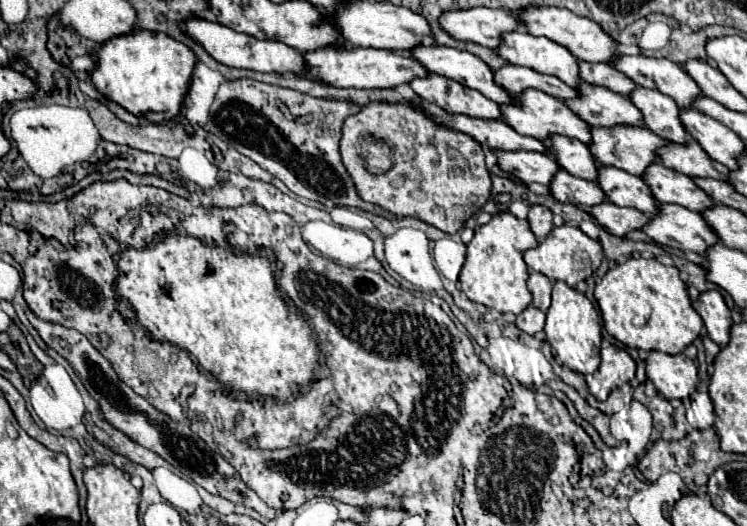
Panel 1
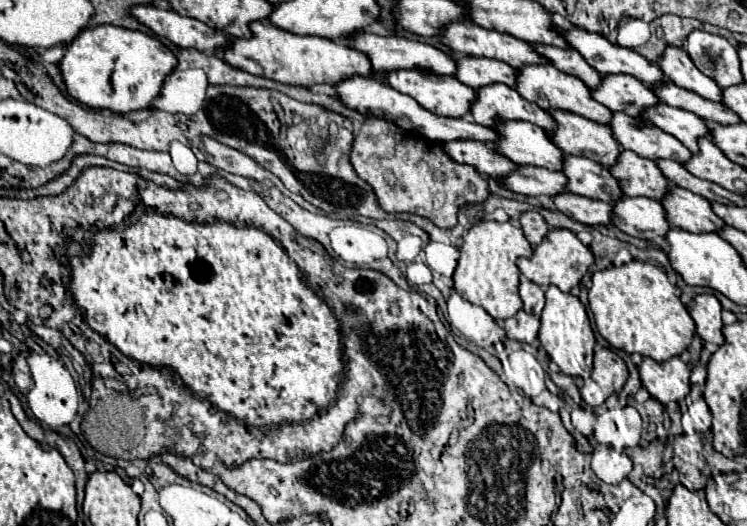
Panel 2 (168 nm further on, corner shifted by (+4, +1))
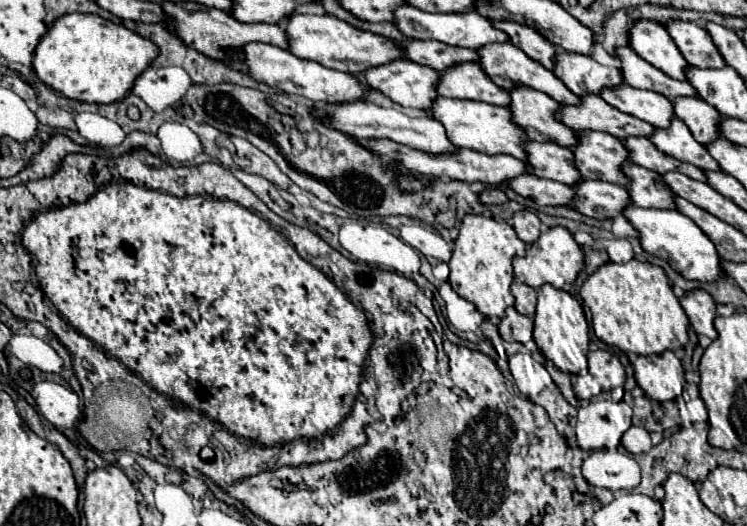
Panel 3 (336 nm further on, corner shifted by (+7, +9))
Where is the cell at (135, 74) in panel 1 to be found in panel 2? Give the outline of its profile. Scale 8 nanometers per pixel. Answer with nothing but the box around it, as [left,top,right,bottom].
[60,25,176,113]

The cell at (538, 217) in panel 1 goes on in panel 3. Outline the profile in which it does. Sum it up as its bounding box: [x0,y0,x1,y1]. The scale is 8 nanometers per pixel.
[513,211,541,245]

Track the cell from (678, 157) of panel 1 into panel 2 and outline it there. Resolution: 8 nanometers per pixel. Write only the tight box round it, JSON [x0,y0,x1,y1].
[610,113,692,165]

